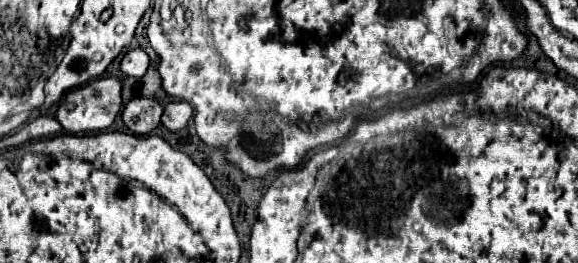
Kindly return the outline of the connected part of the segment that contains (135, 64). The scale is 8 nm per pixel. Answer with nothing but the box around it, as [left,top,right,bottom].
[121,49,149,77]

